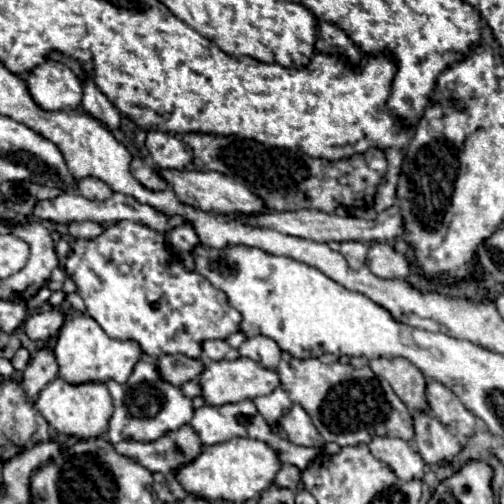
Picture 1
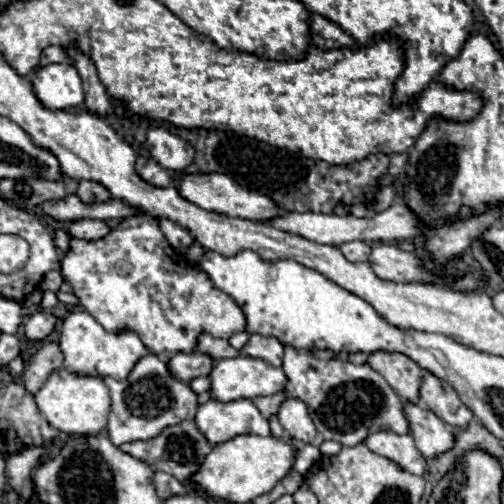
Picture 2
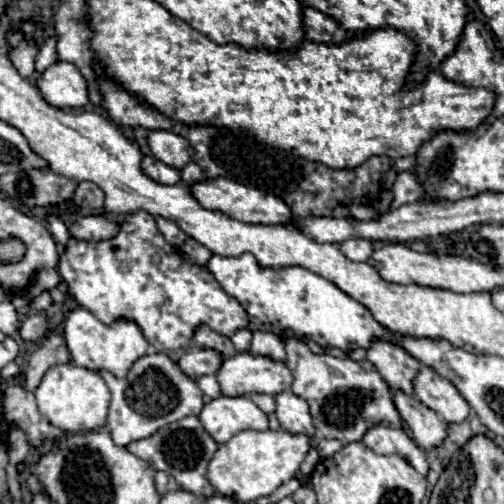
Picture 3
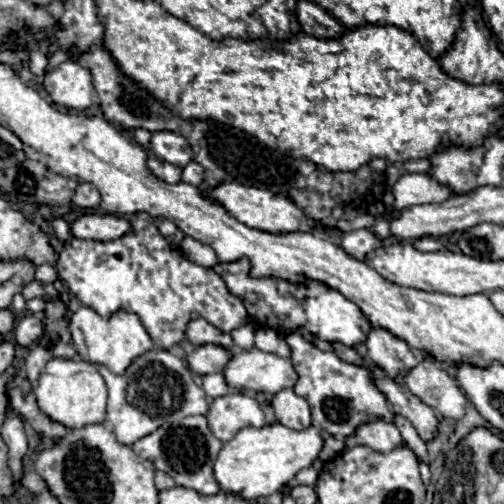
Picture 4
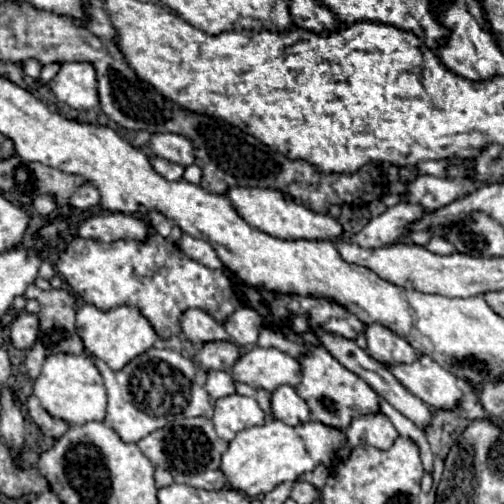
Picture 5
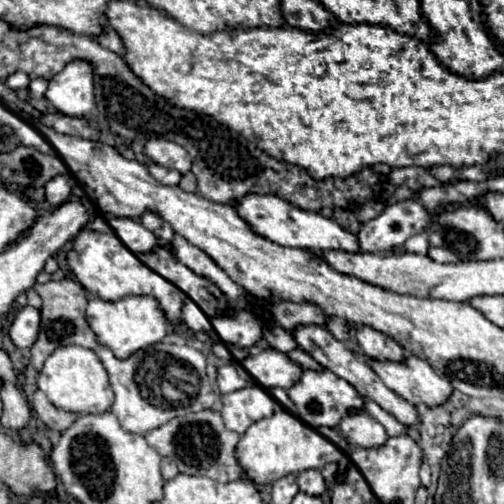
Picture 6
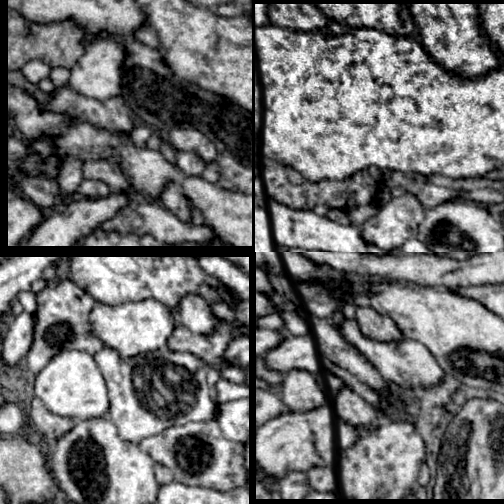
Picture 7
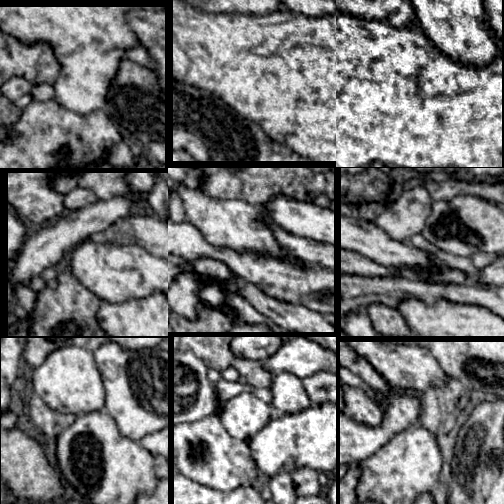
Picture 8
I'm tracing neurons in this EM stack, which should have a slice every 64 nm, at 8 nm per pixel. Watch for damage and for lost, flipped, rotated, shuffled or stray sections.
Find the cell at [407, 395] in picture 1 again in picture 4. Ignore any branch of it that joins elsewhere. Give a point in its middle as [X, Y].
[395, 357]

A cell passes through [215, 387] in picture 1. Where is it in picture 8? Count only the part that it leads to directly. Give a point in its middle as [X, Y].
[302, 357]

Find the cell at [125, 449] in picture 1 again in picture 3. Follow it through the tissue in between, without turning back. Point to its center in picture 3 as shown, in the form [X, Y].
[184, 449]

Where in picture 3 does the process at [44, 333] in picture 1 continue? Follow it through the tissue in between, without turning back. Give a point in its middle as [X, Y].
[34, 327]

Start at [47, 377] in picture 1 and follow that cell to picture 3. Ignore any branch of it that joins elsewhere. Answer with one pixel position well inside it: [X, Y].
[53, 350]

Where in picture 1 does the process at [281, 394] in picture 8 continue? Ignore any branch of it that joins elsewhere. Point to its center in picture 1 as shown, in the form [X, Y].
[297, 422]

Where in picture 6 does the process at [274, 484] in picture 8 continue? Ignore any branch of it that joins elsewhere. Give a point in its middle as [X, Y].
[286, 488]

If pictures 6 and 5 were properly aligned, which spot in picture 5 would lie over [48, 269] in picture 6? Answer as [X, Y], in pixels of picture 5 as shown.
[43, 274]

